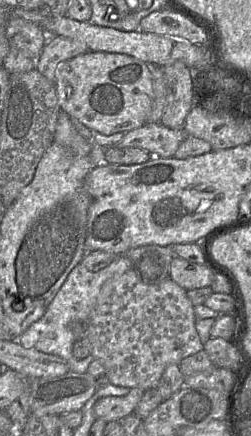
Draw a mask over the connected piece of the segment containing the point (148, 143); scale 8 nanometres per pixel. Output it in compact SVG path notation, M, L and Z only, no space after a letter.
M146 123L142 127L127 132L121 142L114 147L136 147L145 149L154 157L170 158L187 137L184 129L172 129L163 124Z

